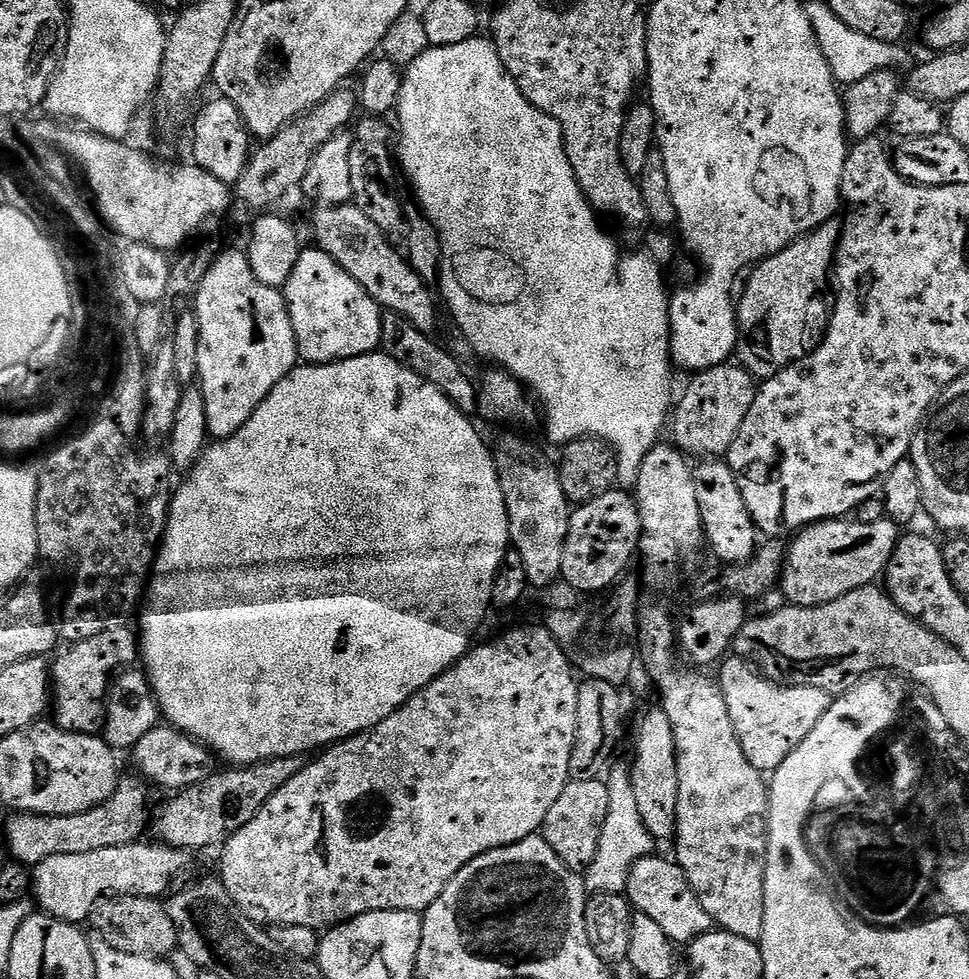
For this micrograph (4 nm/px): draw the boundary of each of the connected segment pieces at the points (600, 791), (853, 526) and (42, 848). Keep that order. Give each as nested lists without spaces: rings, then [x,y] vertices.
[[[603,779],[590,782],[569,780],[562,794],[558,794],[554,806],[550,806],[542,835],[550,850],[554,850],[554,854],[558,854],[572,872],[583,874],[588,871],[590,862],[594,862],[598,842],[602,842],[602,826],[606,826],[606,810],[610,810],[610,790]]]
[[[841,518],[810,524],[791,537],[778,587],[786,594],[789,605],[817,608],[850,594],[855,588],[875,585],[883,577],[901,535],[901,525],[887,518],[878,522]]]
[[[125,775],[116,786],[116,792],[105,804],[91,808],[89,812],[79,812],[69,816],[34,816],[31,814],[13,815],[8,824],[8,852],[17,864],[35,866],[54,858],[54,854],[90,854],[94,850],[110,850],[114,846],[137,843],[144,831],[150,828],[150,808],[148,812],[149,785],[139,775]]]

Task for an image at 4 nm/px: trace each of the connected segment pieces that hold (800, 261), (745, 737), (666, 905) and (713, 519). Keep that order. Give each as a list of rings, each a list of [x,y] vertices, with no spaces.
[[[839,219],[827,220],[813,232],[798,237],[790,246],[772,256],[766,256],[755,265],[756,268],[748,276],[744,289],[740,292],[740,300],[736,304],[736,322],[741,333],[760,332],[764,335],[764,344],[768,348],[755,348],[752,344],[741,343],[738,348],[738,360],[743,367],[752,373],[753,377],[766,381],[772,376],[777,376],[784,368],[790,367],[794,362],[806,358],[813,352],[826,331],[826,324],[820,316],[820,291],[824,283],[829,283],[830,273],[834,268],[836,247],[840,245],[842,224]]]
[[[729,655],[719,665],[718,683],[730,722],[734,722],[734,734],[742,746],[742,754],[746,754],[754,770],[771,774],[782,766],[782,762],[786,762],[798,742],[802,742],[802,738],[806,738],[806,734],[810,734],[810,730],[822,722],[822,714],[830,710],[834,696],[814,686],[789,683],[781,686],[775,679],[759,671],[752,672],[751,667],[753,665],[745,657]]]
[[[659,854],[642,858],[630,870],[626,895],[633,909],[658,922],[658,926],[662,926],[666,933],[666,938],[670,938],[677,946],[693,944],[698,938],[702,938],[702,934],[713,931],[710,914],[706,914],[702,902],[698,902],[698,894],[694,894],[686,874],[675,859],[663,860]]]
[[[708,458],[693,467],[694,490],[698,493],[698,510],[704,527],[707,547],[724,564],[741,564],[754,555],[758,547],[756,524],[746,510],[742,490],[734,478],[734,470],[723,459]]]

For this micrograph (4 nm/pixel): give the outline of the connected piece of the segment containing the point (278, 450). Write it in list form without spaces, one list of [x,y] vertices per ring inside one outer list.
[[[377,350],[368,353],[367,356],[337,360],[334,364],[308,364],[293,368],[291,374],[282,378],[282,382],[278,382],[278,386],[274,386],[274,390],[270,390],[270,394],[262,402],[262,406],[258,406],[258,410],[254,410],[252,417],[235,434],[227,436],[225,440],[209,443],[199,462],[193,466],[191,472],[187,473],[185,480],[188,481],[181,488],[179,485],[172,493],[168,525],[164,531],[164,541],[160,543],[160,555],[156,558],[155,566],[157,573],[164,573],[160,577],[157,575],[151,581],[146,607],[139,617],[141,620],[140,624],[138,623],[138,635],[142,649],[142,664],[145,664],[143,667],[146,669],[148,683],[152,686],[152,693],[156,695],[156,701],[160,703],[163,719],[178,731],[185,732],[192,739],[200,741],[223,763],[225,760],[225,765],[228,766],[247,766],[262,764],[264,761],[274,758],[304,756],[309,754],[308,752],[315,753],[317,750],[338,744],[342,740],[349,740],[351,736],[357,736],[363,732],[369,732],[371,728],[377,728],[382,721],[390,718],[390,714],[397,712],[410,697],[418,694],[418,690],[422,690],[427,684],[434,682],[436,677],[441,676],[447,668],[451,668],[462,657],[467,656],[470,645],[473,643],[472,635],[475,634],[476,627],[483,622],[484,615],[490,612],[494,578],[504,560],[504,553],[510,548],[506,502],[502,498],[502,486],[496,469],[496,458],[493,449],[489,445],[488,448],[484,445],[479,430],[472,423],[473,421],[469,417],[453,406],[450,398],[446,398],[446,394],[442,394],[442,390],[438,390],[430,382],[426,382],[417,372],[402,367],[394,358],[385,356],[383,351]]]

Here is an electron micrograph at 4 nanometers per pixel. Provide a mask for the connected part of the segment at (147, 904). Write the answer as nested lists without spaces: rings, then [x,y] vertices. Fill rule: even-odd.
[[[112,896],[111,898],[105,898],[97,904],[95,912],[90,917],[90,924],[93,924],[100,931],[97,933],[107,944],[126,954],[168,958],[171,957],[171,952],[175,953],[178,948],[176,927],[170,918],[167,907],[159,899],[151,896]]]

